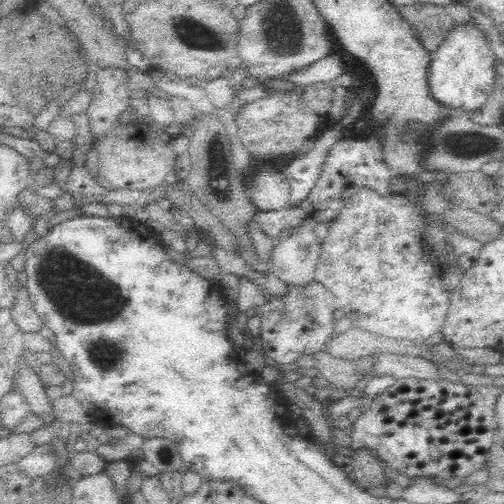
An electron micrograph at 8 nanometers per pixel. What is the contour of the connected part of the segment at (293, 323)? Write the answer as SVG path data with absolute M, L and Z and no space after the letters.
M313 281L308 287L290 286L286 293L272 297L260 309L258 334L265 354L283 366L292 362L300 363L304 356L324 351L325 344L335 331L337 321L333 314L336 309L332 292L317 281Z

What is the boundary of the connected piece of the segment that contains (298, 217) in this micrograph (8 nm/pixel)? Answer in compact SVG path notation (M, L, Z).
M298 206L281 210L258 210L254 218L268 236L277 240L284 235L285 230L298 228L312 214L311 210Z

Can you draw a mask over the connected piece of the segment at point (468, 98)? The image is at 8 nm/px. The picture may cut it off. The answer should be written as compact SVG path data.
M476 23L453 26L430 58L426 76L430 97L440 106L448 107L450 110L462 109L470 114L481 109L497 82L495 65L495 54L492 53L488 39Z

